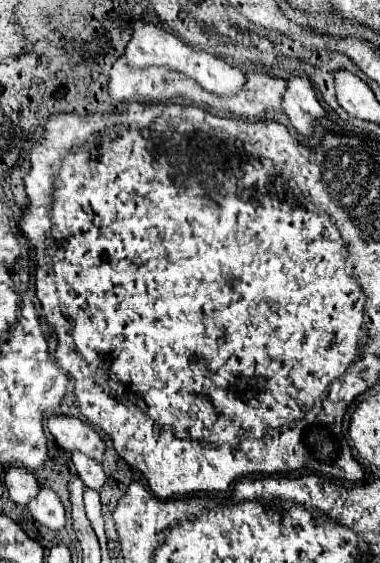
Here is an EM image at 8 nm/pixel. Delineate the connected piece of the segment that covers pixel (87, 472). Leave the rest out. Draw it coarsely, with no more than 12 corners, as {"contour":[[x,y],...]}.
{"contour":[[73,452],[71,460],[87,488],[101,490],[105,474],[93,458]]}

